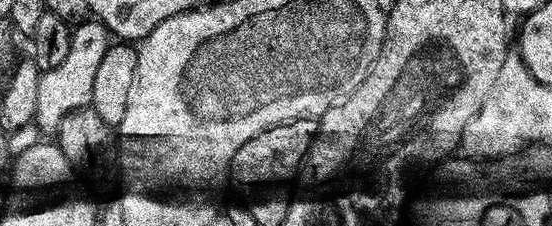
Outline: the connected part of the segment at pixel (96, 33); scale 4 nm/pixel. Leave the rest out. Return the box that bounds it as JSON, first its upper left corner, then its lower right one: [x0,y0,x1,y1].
[34,19,110,135]

